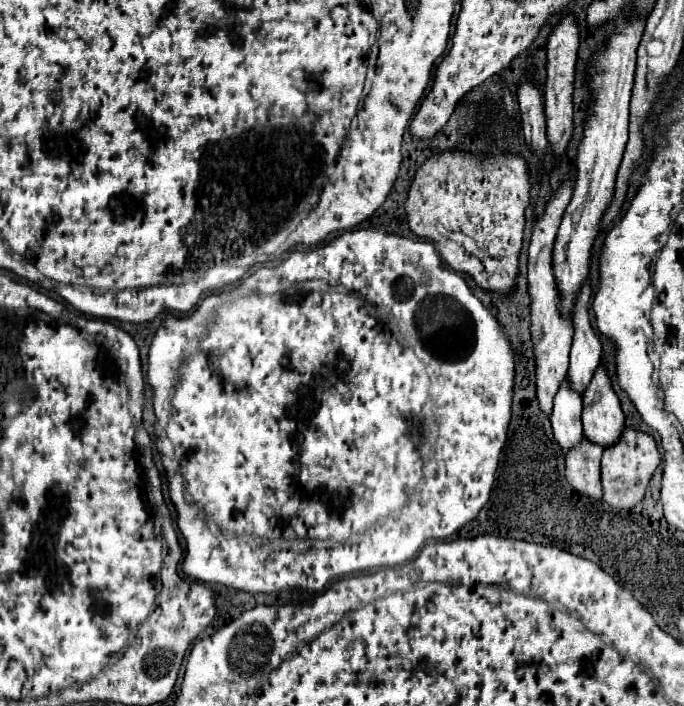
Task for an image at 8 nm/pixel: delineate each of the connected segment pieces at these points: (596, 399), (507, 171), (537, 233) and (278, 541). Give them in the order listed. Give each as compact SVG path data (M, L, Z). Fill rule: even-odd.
M598 366L590 386L582 396L582 404L584 436L590 438L590 442L606 448L614 446L624 432L624 414L604 366Z
M446 152L430 158L418 170L406 200L406 216L410 230L419 238L438 243L444 236L464 247L470 262L466 262L466 256L460 262L450 262L454 270L468 272L478 286L504 294L514 290L518 276L518 254L522 248L528 196L528 170L520 156L496 154L472 158L462 152Z
M572 180L564 182L562 188L552 196L552 200L546 206L544 216L536 222L530 248L528 248L528 292L530 292L530 334L532 334L532 346L534 346L534 358L536 358L536 396L540 410L544 414L552 414L552 402L556 396L556 390L560 390L560 382L566 378L568 372L568 354L572 346L574 326L566 322L558 312L558 290L552 274L552 244L556 238L556 230L560 226L562 214L570 202L572 196Z
M353 228L338 233L339 236L335 234L334 237L334 234L330 234L326 238L333 239L330 242L320 242L314 246L296 244L290 250L284 250L280 258L256 264L238 282L224 286L220 289L221 292L206 296L196 307L197 309L184 318L166 314L152 338L146 376L148 376L148 386L153 392L156 416L155 446L168 478L170 500L176 506L176 522L186 544L182 572L193 580L208 584L219 583L220 586L251 594L259 592L282 594L296 590L322 592L332 580L340 576L367 571L370 568L399 566L412 560L426 540L452 536L468 522L472 522L490 500L496 466L500 462L500 454L504 450L508 426L512 420L512 394L514 394L514 350L500 322L472 294L464 278L458 276L458 272L450 270L440 260L438 250L432 242L414 240L402 234L388 234L380 228ZM336 284L342 284L350 290L333 290L333 285Z

